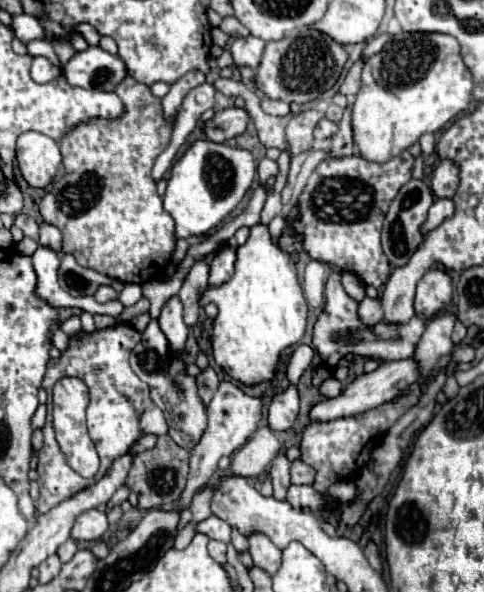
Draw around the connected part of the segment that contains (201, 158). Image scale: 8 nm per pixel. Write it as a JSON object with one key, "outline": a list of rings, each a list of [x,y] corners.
{"outline":[[[208,139],[194,141],[174,163],[164,193],[164,209],[176,221],[176,237],[204,235],[242,201],[256,175],[256,161],[250,151],[214,143]]]}

